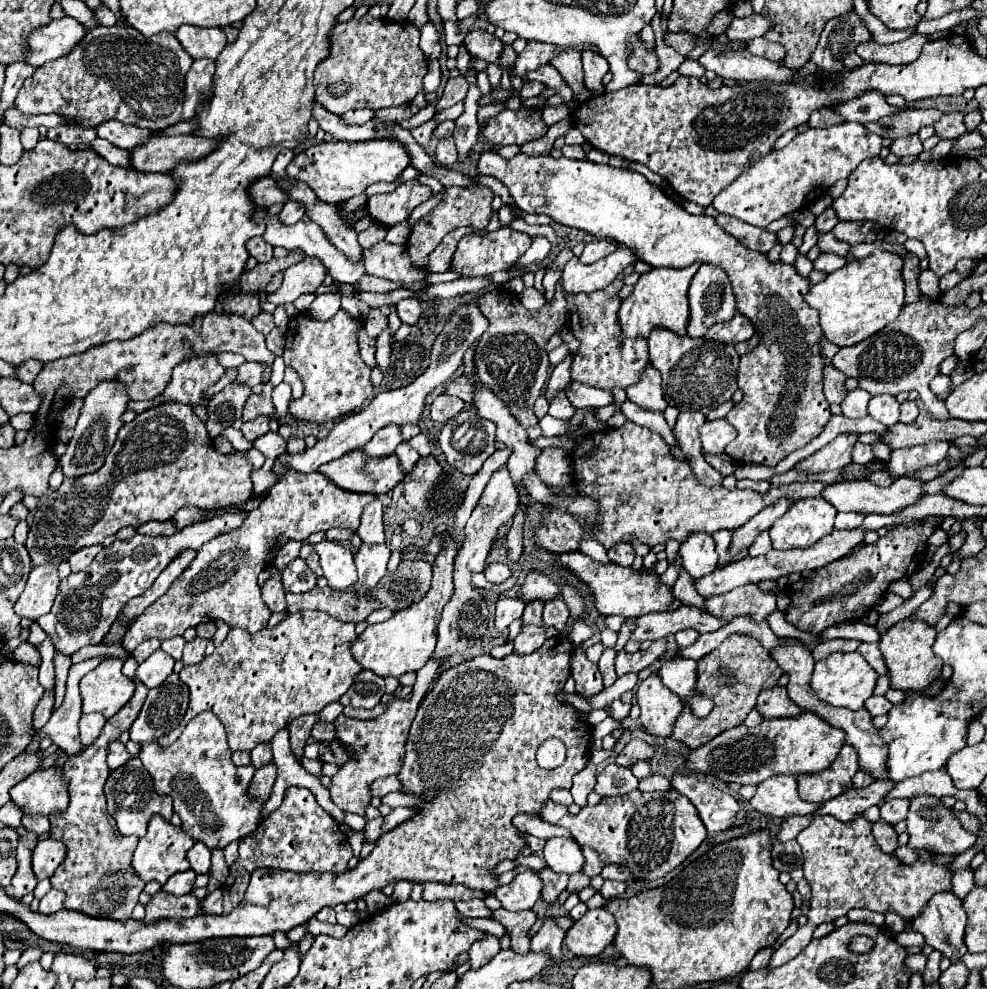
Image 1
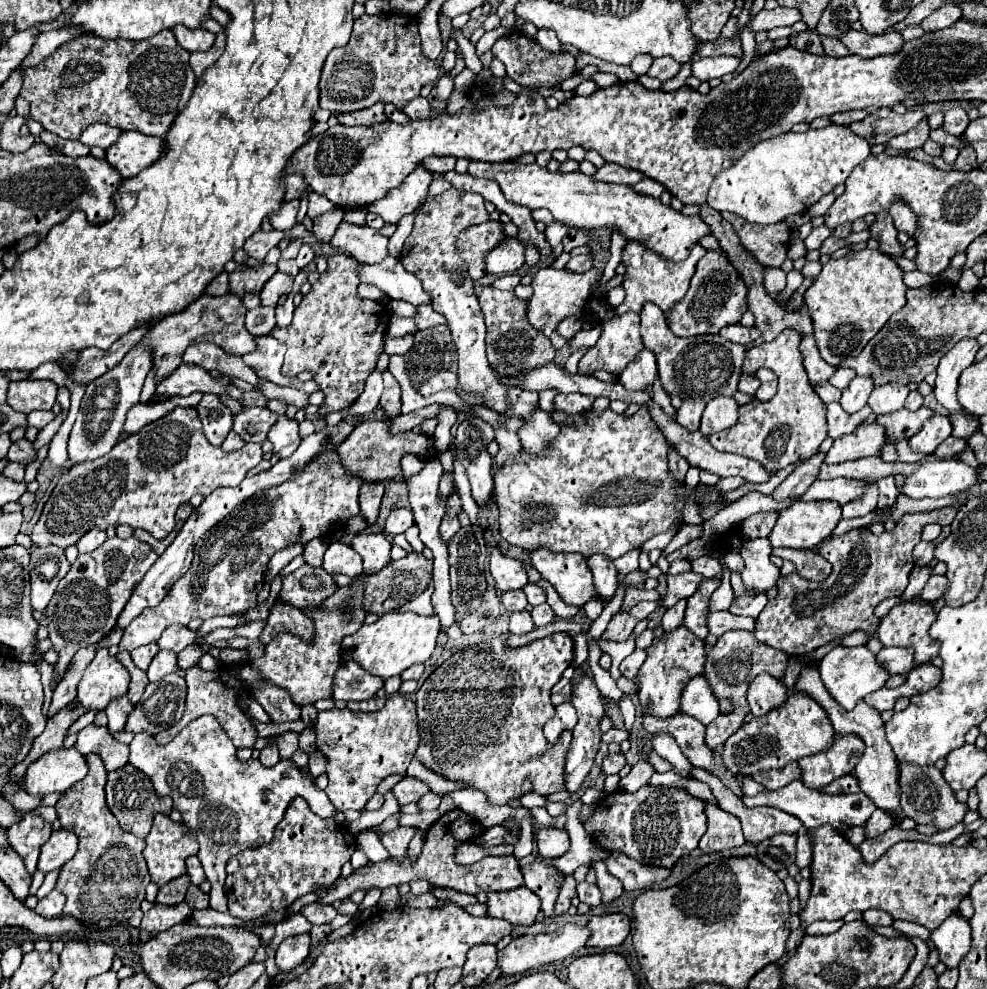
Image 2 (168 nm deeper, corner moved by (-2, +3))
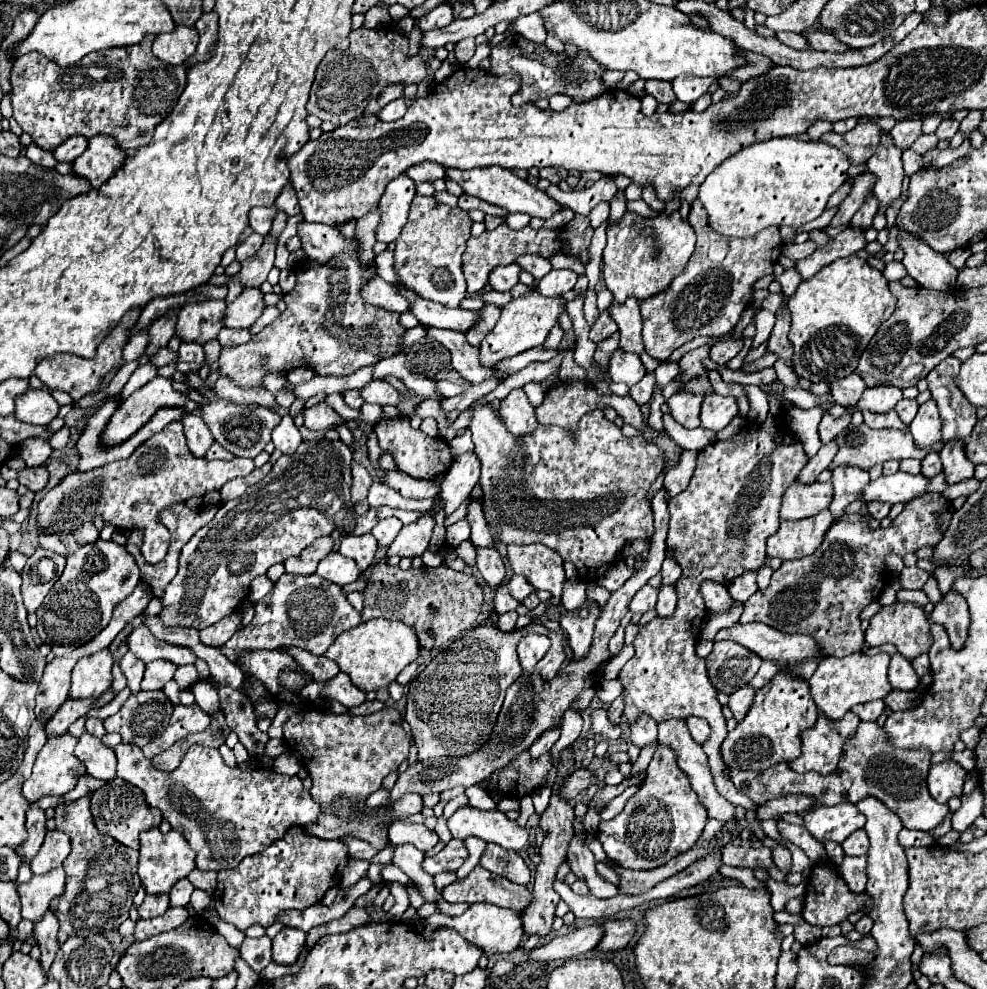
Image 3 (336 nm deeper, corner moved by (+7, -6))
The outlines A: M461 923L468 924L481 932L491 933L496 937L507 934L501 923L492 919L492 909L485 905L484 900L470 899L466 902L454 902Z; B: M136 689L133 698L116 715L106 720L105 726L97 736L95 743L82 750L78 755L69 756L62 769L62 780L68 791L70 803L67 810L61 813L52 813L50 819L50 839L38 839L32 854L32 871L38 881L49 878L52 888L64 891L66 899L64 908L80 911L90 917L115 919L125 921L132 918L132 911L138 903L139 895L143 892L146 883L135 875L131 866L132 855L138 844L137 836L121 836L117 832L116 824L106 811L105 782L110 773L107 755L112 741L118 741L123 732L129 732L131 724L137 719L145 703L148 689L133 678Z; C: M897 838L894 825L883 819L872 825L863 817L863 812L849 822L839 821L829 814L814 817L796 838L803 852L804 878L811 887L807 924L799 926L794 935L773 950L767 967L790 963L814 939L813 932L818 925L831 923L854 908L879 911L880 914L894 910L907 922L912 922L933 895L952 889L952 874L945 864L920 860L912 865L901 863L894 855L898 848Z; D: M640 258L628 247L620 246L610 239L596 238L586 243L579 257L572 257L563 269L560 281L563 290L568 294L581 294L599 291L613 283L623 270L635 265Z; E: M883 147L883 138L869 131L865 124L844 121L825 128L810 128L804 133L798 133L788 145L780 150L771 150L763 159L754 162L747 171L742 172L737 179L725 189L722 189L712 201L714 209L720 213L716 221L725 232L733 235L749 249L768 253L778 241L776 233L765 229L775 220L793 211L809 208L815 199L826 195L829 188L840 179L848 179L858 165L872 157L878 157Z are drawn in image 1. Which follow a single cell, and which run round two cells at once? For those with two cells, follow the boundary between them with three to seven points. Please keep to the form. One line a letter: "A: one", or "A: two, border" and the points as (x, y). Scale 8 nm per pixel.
A: two, border (459, 913), (467, 917), (491, 919)
B: two, border (50, 839), (59, 840), (66, 848), (66, 852), (64, 858), (49, 878)
C: two, border (872, 825), (871, 831), (876, 844), (884, 852), (893, 853)
D: two, border (619, 245), (603, 258), (599, 258), (594, 262), (584, 263), (577, 258)
E: two, border (720, 214), (730, 214), (745, 222), (764, 228)

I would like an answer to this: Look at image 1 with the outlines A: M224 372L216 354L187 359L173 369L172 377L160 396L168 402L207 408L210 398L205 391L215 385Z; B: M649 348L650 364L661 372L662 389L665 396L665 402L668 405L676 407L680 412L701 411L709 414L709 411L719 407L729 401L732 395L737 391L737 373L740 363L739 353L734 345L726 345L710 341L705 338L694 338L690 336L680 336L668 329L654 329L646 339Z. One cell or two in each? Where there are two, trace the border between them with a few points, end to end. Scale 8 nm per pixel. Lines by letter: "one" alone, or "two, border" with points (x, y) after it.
A: one
B: one

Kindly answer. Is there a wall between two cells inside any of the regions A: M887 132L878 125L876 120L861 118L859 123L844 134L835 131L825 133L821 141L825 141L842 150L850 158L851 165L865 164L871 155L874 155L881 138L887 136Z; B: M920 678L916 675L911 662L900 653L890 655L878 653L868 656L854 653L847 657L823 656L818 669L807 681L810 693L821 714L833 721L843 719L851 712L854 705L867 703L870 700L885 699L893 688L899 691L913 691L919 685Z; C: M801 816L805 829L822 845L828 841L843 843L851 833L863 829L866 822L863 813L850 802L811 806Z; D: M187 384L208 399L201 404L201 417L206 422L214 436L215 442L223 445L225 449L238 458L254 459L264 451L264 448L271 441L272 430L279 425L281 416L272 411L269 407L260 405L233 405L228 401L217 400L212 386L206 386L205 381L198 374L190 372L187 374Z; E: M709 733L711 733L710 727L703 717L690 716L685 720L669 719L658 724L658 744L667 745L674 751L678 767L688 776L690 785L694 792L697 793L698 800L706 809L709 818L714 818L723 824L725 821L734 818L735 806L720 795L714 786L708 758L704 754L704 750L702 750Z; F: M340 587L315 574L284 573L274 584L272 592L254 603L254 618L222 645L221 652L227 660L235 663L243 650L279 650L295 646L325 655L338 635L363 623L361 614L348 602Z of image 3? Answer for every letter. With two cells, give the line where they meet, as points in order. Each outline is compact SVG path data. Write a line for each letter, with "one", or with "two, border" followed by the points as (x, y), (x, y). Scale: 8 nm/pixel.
A: one
B: two, border (891, 657), (886, 677), (892, 688)
C: one
D: one
E: two, border (685, 720), (689, 734), (701, 746)
F: one

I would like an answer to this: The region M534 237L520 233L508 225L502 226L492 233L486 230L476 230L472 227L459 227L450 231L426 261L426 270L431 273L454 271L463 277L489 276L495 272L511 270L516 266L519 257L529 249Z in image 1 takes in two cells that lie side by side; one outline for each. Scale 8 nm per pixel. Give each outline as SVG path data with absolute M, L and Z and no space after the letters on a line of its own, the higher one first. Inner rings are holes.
M508 225L502 226L492 233L464 235L464 238L457 242L450 270L470 278L489 276L497 271L511 270L516 266L519 257L529 249L533 238L529 237L527 233L520 233L520 231L511 229Z
M459 227L450 231L443 240L431 254L426 261L426 270L431 273L445 273L445 271L450 270L451 262L453 255L455 253L457 242L461 238L464 238L464 235L476 234L483 235L486 233L486 230L476 230L472 227Z

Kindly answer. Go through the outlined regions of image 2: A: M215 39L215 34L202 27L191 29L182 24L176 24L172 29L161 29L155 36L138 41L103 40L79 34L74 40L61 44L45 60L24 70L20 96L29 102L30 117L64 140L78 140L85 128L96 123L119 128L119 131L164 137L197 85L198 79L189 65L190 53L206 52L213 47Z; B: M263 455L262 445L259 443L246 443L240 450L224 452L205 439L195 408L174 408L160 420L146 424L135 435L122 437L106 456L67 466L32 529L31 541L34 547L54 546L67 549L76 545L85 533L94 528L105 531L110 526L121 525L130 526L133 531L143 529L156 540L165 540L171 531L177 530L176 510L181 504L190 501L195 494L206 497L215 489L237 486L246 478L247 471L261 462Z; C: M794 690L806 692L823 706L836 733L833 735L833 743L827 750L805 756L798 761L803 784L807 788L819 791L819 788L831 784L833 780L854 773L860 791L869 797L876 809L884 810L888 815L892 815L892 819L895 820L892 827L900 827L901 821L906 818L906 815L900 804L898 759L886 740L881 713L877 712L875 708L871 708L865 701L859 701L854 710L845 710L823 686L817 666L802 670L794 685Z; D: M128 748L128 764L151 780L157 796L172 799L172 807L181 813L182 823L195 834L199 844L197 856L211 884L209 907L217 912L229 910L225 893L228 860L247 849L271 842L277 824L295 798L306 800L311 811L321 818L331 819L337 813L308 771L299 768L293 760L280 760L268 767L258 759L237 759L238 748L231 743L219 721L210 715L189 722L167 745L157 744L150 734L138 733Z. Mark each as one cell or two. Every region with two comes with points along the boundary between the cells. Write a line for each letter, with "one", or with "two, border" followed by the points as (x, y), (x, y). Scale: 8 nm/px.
A: two, border (172, 29), (174, 39), (189, 53)
B: one
C: two, border (836, 733), (854, 733), (864, 744), (863, 751), (854, 766), (854, 772)
D: one

